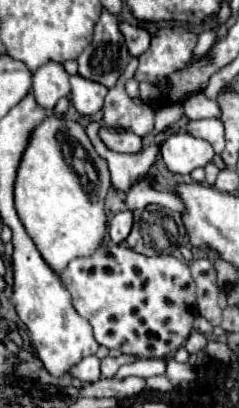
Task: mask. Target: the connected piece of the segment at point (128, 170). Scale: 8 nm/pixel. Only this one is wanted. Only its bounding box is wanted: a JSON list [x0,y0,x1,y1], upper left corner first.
[85,120,165,192]

